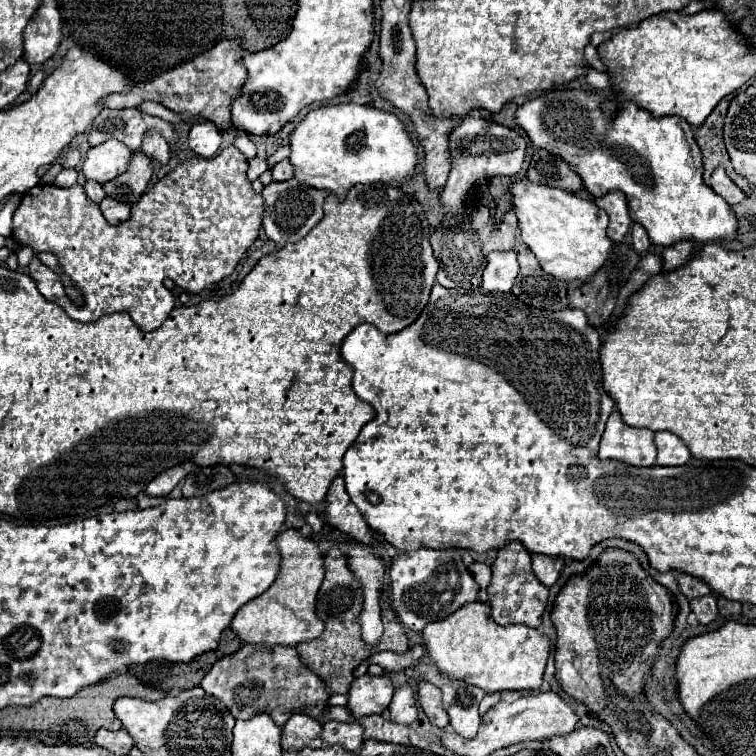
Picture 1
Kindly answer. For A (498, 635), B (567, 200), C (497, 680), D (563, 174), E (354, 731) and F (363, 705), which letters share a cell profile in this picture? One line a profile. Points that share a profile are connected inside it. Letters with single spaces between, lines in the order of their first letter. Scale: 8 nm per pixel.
A C
B
D
E
F

